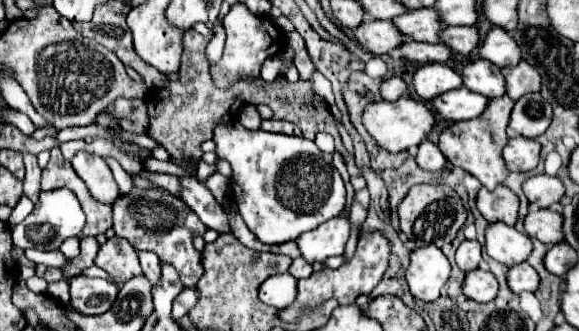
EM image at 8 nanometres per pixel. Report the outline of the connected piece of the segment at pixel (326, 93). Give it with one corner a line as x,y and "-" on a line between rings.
315,71
310,82
313,91
328,102
331,112
337,117
337,121
341,121
341,113
339,113
339,109
337,109
330,81
321,75
321,73

